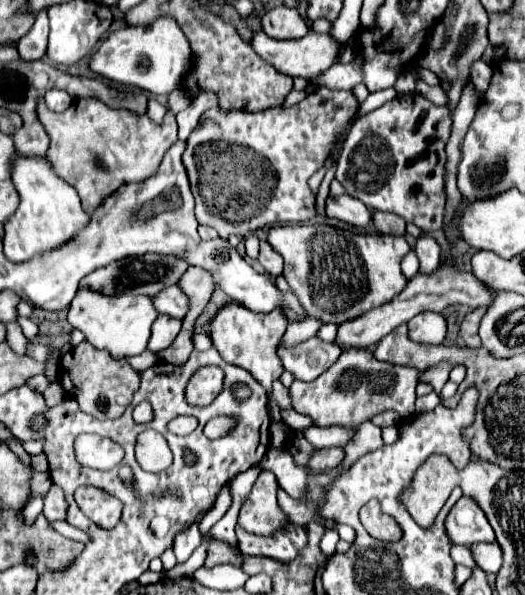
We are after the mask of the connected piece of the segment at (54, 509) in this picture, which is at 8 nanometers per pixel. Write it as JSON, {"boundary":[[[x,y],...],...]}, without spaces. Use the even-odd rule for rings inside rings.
{"boundary":[[[51,486],[49,494],[45,496],[43,516],[45,516],[47,520],[63,520],[63,518],[65,518],[65,500],[63,500],[61,488]]]}

